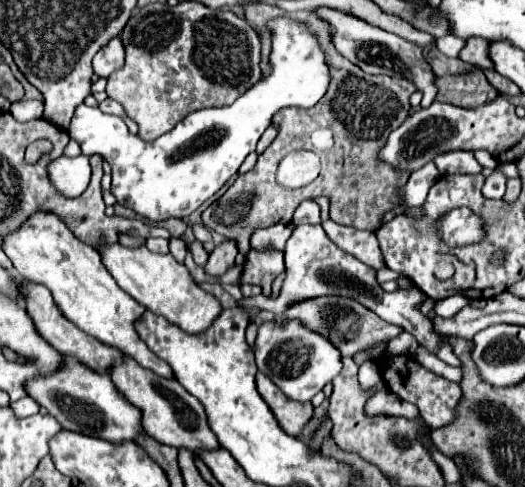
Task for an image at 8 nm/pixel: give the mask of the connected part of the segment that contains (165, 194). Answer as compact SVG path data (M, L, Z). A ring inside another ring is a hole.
M278 18L270 22L270 28L274 38L270 54L272 74L268 78L262 78L230 106L202 108L188 114L174 130L154 142L144 142L138 134L130 134L122 118L104 114L100 108L88 108L86 104L76 108L68 134L80 144L82 154L104 156L110 164L110 192L120 206L152 222L190 216L238 172L244 158L256 150L260 136L270 126L270 118L280 108L310 108L324 96L330 76L316 38L306 26L290 18Z

